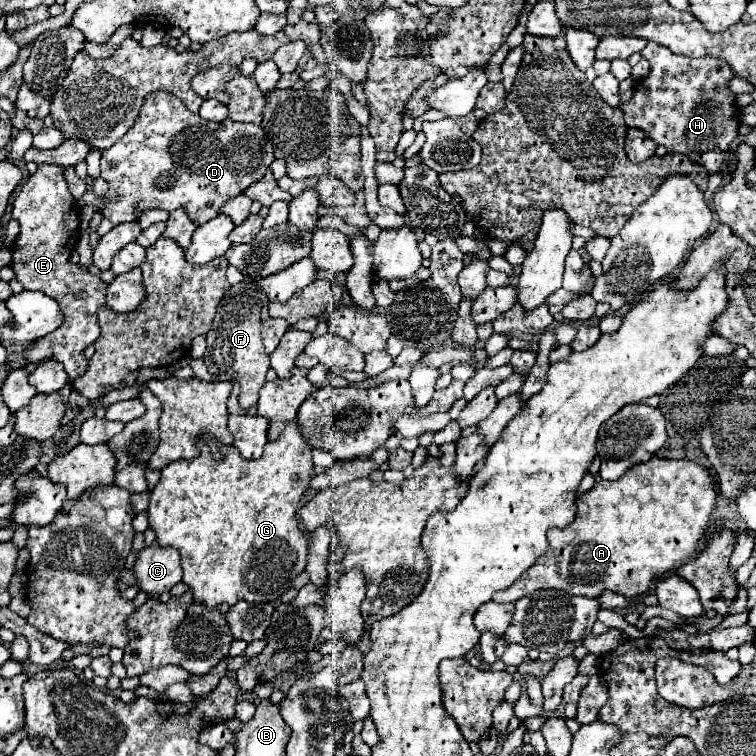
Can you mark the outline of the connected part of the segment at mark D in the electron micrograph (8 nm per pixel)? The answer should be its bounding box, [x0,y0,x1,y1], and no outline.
[101,90,273,226]

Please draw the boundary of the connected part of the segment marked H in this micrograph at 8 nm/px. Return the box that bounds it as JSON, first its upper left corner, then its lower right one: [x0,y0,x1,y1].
[619,42,739,174]

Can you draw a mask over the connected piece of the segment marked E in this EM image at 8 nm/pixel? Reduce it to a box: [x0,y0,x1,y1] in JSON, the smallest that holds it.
[11,164,107,380]

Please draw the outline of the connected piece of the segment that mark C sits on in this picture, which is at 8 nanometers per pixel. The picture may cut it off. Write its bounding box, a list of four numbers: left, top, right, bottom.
[135,542,183,596]

